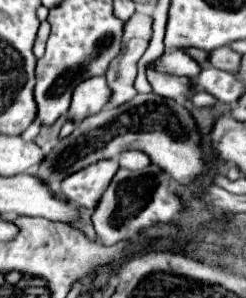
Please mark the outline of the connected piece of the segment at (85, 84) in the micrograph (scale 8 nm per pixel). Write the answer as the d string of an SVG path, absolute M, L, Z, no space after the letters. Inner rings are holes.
M92 77L88 81L82 81L74 89L68 119L80 123L92 113L102 111L108 103L110 103L110 87L106 85L106 77Z

